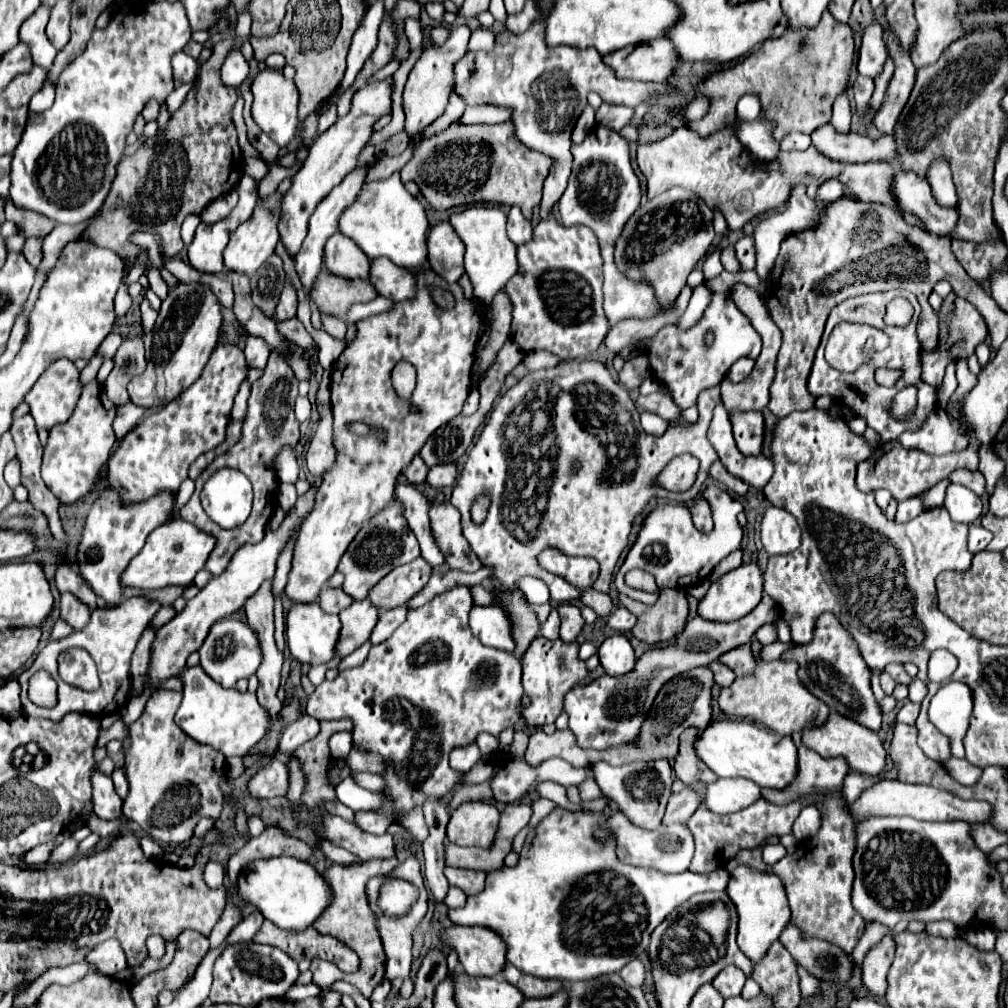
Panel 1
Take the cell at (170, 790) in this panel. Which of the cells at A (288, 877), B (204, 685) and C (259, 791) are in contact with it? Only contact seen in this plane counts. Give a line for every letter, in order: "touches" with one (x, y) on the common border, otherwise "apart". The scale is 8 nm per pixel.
A: apart
B: touches (191, 737)
C: apart

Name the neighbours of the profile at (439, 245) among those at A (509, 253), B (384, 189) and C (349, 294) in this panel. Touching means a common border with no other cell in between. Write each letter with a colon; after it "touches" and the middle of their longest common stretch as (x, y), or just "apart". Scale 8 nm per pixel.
A: touches (461, 241)
B: touches (426, 243)
C: apart

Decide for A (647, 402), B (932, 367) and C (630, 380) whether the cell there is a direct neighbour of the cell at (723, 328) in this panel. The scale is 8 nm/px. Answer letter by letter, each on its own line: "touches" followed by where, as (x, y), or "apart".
A: touches (673, 400)
B: apart
C: touches (649, 364)

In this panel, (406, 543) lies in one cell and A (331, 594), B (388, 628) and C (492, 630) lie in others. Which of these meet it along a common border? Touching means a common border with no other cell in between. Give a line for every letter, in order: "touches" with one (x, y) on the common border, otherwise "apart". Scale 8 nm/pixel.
A: touches (347, 593)
B: apart
C: apart

